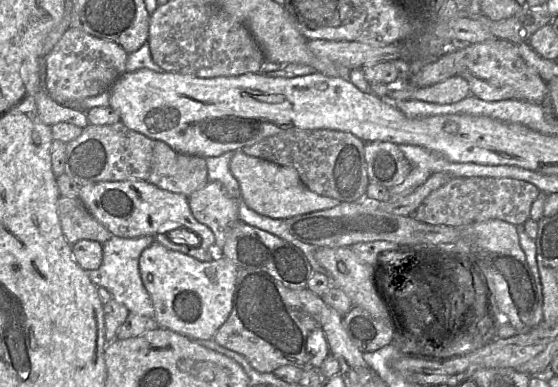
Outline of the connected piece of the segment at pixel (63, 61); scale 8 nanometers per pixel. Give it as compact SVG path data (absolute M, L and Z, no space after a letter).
M69 28L44 58L45 89L58 103L80 108L81 102L108 92L126 70L128 52L119 44L95 37L77 28Z

